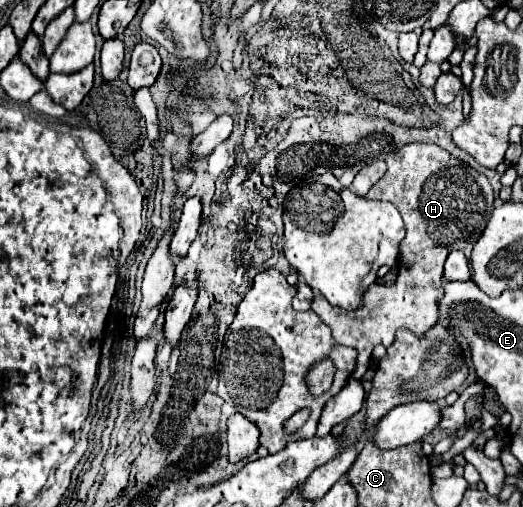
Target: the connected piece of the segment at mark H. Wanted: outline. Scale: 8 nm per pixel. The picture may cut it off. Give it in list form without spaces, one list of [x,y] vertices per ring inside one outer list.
[[[419,141],[407,143],[385,161],[385,177],[373,185],[365,197],[393,203],[405,221],[407,235],[401,241],[397,281],[390,286],[371,285],[365,293],[363,307],[355,311],[331,307],[321,295],[315,295],[311,305],[321,321],[331,327],[333,337],[359,353],[353,371],[355,379],[361,379],[367,371],[373,347],[389,347],[397,329],[405,327],[415,335],[423,335],[437,323],[439,299],[443,295],[443,263],[451,249],[465,249],[467,245],[477,243],[489,221],[489,213],[493,211],[493,187],[489,179],[439,145]]]

